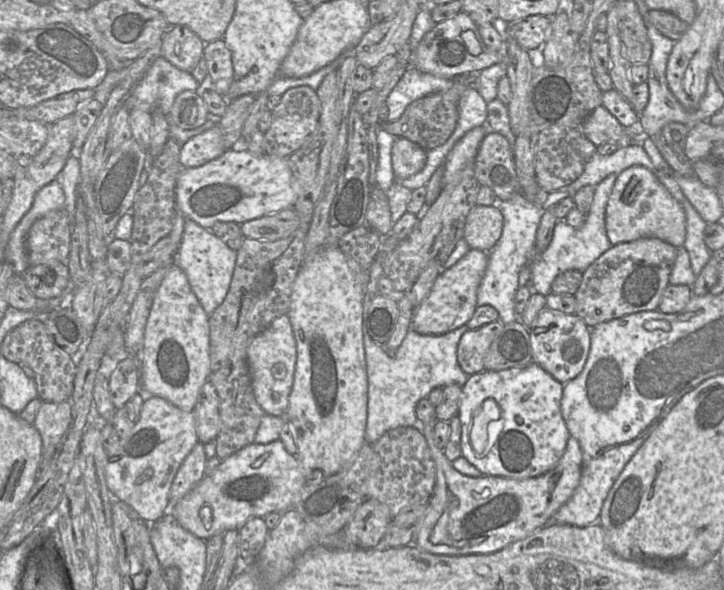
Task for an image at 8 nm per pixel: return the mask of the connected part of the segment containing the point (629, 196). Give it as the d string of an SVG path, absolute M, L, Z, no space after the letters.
M643 166L630 167L617 176L606 207L605 225L607 237L613 246L641 238L658 238L680 248L684 246L686 238L686 215L683 207L658 181L656 175Z

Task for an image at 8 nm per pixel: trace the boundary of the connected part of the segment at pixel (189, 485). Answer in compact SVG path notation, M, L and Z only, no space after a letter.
M198 442L181 464L169 492L170 507L177 504L205 476L206 457L204 444Z

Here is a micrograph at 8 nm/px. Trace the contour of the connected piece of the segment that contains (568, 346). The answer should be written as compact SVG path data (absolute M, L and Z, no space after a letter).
M544 308L529 326L532 362L538 364L562 384L583 370L590 350L590 330L575 314L564 314Z

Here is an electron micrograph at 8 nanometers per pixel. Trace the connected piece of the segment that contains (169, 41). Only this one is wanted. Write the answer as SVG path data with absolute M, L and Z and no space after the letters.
M170 26L161 41L161 56L182 71L191 72L204 55L203 42L189 27Z

